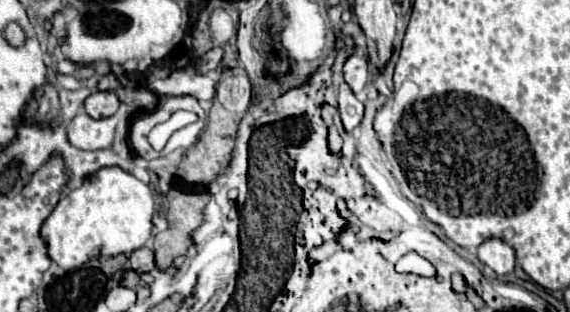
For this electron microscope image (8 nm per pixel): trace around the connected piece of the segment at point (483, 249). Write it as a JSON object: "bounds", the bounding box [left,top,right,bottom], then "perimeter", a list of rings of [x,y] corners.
{"bounds":[477,238,515,276],"perimeter":[[[491,238],[491,240],[483,242],[477,250],[477,256],[497,276],[511,274],[515,270],[515,250],[509,244],[505,244],[503,240]]]}

